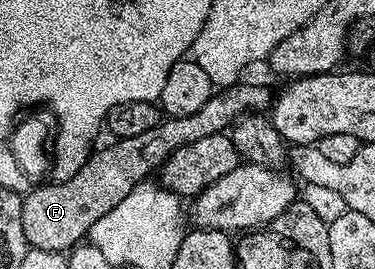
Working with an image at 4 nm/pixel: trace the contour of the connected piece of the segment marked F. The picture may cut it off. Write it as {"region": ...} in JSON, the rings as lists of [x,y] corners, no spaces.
{"region":[[[246,83],[215,91],[196,114],[159,119],[152,130],[144,130],[144,134],[136,138],[115,139],[107,148],[91,151],[84,166],[80,166],[72,178],[31,187],[34,189],[22,196],[22,225],[27,245],[49,252],[69,253],[89,237],[92,226],[96,226],[112,206],[120,206],[137,184],[149,181],[153,177],[150,175],[153,172],[155,175],[180,146],[226,132],[243,115],[265,111],[273,103],[273,93],[264,86]]]}

